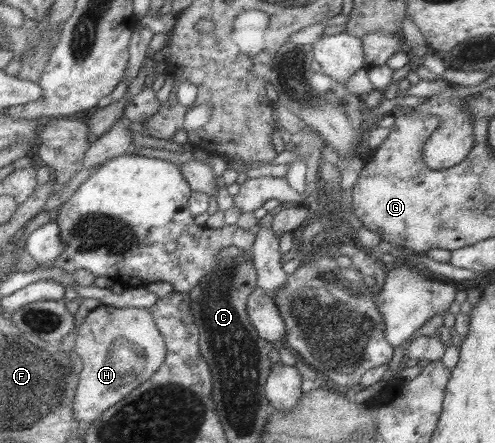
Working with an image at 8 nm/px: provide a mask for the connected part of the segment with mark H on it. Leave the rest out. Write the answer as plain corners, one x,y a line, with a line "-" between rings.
99,304
87,315
77,328
77,337
71,351
78,355
82,368
77,374
78,380
72,397
72,418
79,425
88,425
108,407
123,399
132,389
147,381
163,363
166,347
164,337
159,334
148,308
111,307

